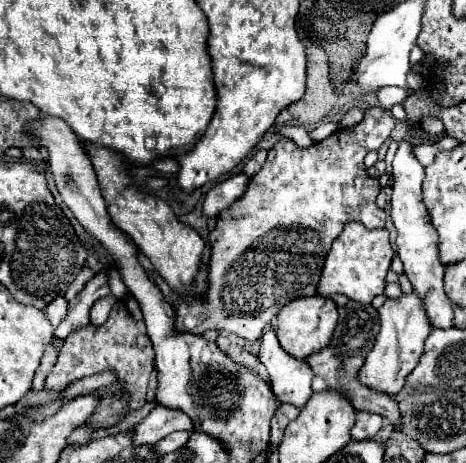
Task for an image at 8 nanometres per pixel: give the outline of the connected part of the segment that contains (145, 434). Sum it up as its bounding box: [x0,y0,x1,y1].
[132,404,194,446]

